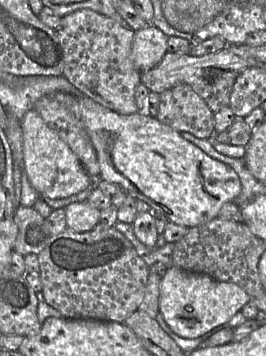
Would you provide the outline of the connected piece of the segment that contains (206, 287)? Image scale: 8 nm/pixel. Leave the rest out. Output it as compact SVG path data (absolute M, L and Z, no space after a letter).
M175 266L162 276L159 287L159 312L166 324L178 336L194 339L227 323L243 306L249 295L240 286L217 281L206 274L187 272Z

